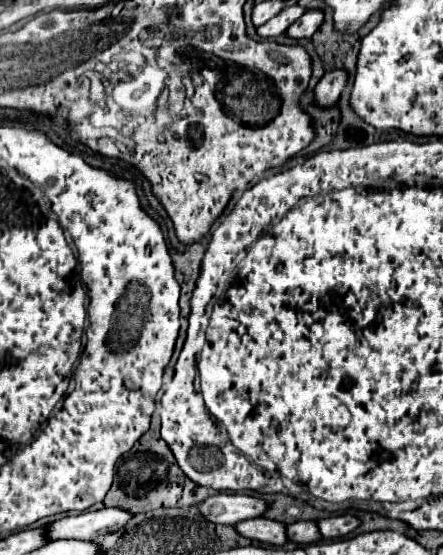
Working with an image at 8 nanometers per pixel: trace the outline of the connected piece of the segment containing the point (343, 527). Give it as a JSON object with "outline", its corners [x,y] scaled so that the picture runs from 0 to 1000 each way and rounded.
{"outline":[[[761,928],[761,932],[738,932],[716,939],[716,953],[729,971],[752,971],[752,968],[774,968],[806,953],[810,935],[797,928]]]}

